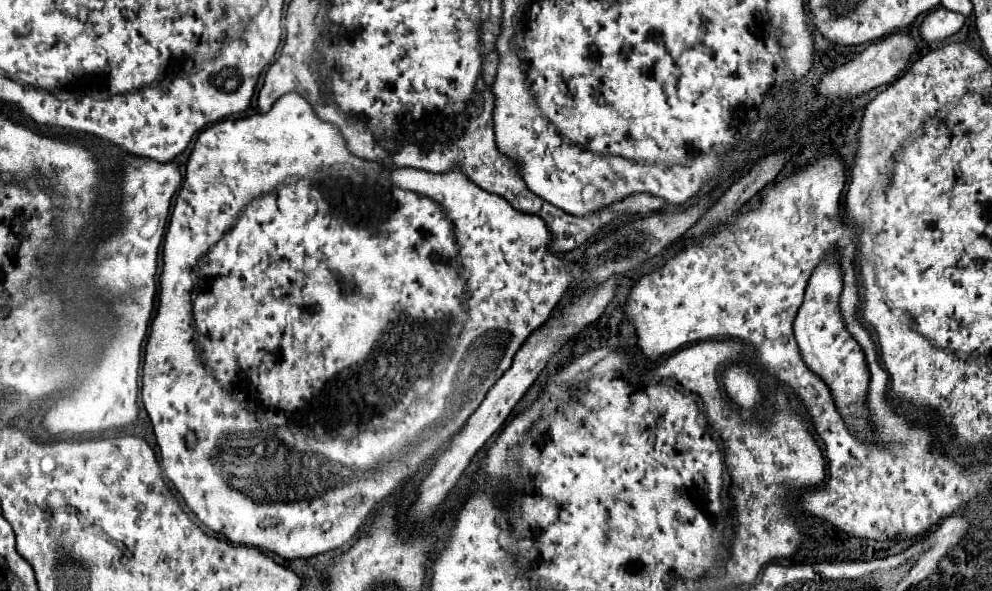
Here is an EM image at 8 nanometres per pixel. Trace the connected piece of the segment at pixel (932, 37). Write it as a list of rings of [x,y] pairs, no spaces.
[[[938,7],[934,11],[930,11],[922,25],[920,25],[920,37],[926,41],[926,43],[938,43],[938,41],[944,41],[946,37],[954,35],[960,31],[960,27],[964,25],[964,15],[960,13],[954,13],[954,11],[948,11],[944,7]]]

